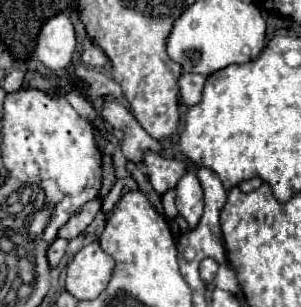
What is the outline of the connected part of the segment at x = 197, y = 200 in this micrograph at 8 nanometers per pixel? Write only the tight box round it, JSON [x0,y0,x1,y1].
[176,171,204,229]

